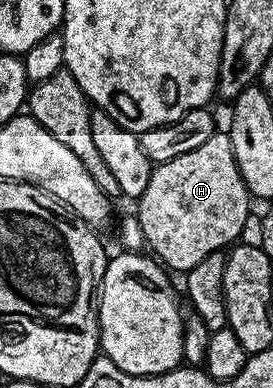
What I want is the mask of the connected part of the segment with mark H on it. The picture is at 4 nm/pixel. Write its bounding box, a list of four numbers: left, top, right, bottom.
[135,131,251,275]

